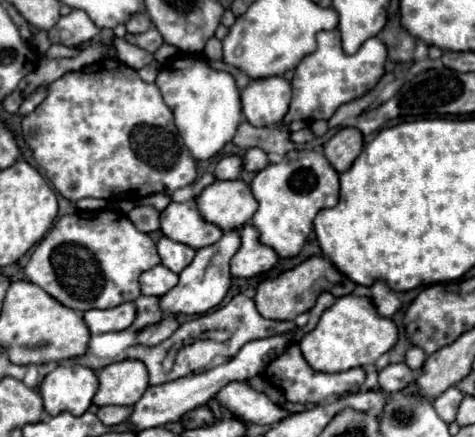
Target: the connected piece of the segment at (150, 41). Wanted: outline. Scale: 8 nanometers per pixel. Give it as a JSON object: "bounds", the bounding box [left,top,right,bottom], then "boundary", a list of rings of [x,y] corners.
{"bounds":[126,27,164,53],"boundary":[[[152,27],[152,31],[146,31],[144,35],[126,35],[126,41],[148,53],[154,53],[158,47],[164,45],[164,39],[156,27]]]}

